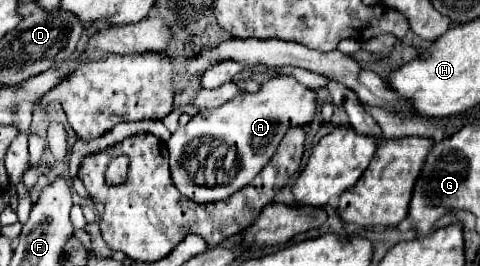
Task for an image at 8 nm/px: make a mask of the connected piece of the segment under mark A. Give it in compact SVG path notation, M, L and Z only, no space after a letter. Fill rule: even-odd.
M274 77L266 83L262 83L258 93L248 93L242 99L232 99L230 103L224 103L216 109L204 109L192 117L192 121L184 127L178 127L176 133L166 141L168 153L170 153L170 171L172 181L176 189L196 201L196 203L216 203L222 201L236 191L244 189L258 171L268 163L268 159L274 155L276 145L280 143L286 129L294 125L304 125L314 119L314 91L308 87L302 87L294 77Z

